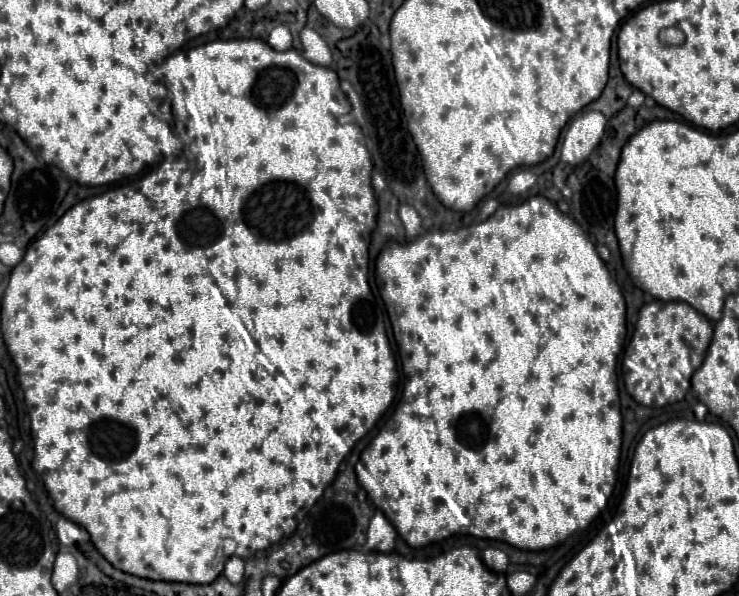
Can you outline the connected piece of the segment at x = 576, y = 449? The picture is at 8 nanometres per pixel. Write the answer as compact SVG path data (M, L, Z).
M531 196L519 204L499 206L495 214L479 224L449 232L427 232L401 246L397 240L389 240L377 256L375 272L376 281L382 283L381 297L389 304L386 308L403 364L405 388L393 416L361 454L355 472L359 484L391 520L399 536L413 548L445 540L451 534L473 534L477 538L507 542L521 550L543 550L563 542L577 530L585 530L607 506L617 480L621 406L615 366L625 342L625 300L583 228L545 196Z

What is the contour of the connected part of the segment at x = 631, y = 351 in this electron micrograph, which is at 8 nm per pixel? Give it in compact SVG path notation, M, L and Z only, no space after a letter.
M655 300L639 310L635 332L623 354L623 380L627 392L645 406L665 406L683 400L693 372L701 366L713 338L713 324L685 302Z

